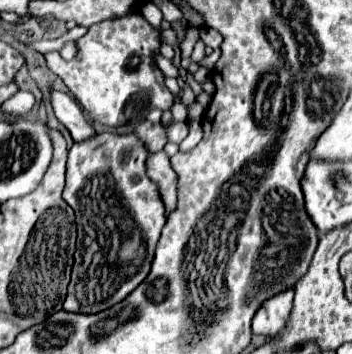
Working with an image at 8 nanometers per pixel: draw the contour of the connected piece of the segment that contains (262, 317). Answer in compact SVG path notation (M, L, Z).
M288 289L286 293L268 299L252 319L252 333L264 337L274 337L276 333L280 333L288 323L292 311L292 297L294 289Z

